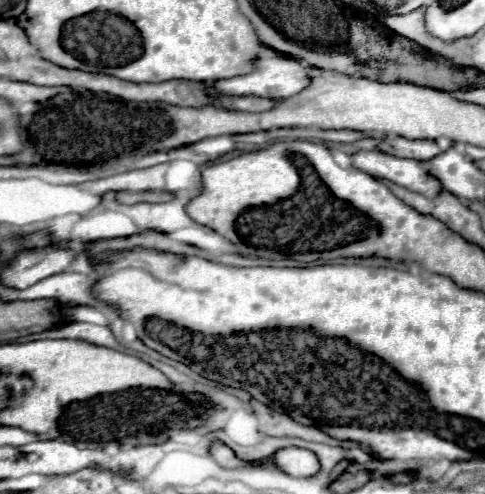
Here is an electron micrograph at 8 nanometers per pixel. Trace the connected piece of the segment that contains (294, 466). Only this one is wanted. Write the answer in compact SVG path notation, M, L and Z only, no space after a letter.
M296 446L280 448L272 456L272 462L280 472L292 478L312 478L320 472L318 456L306 448L296 448Z

